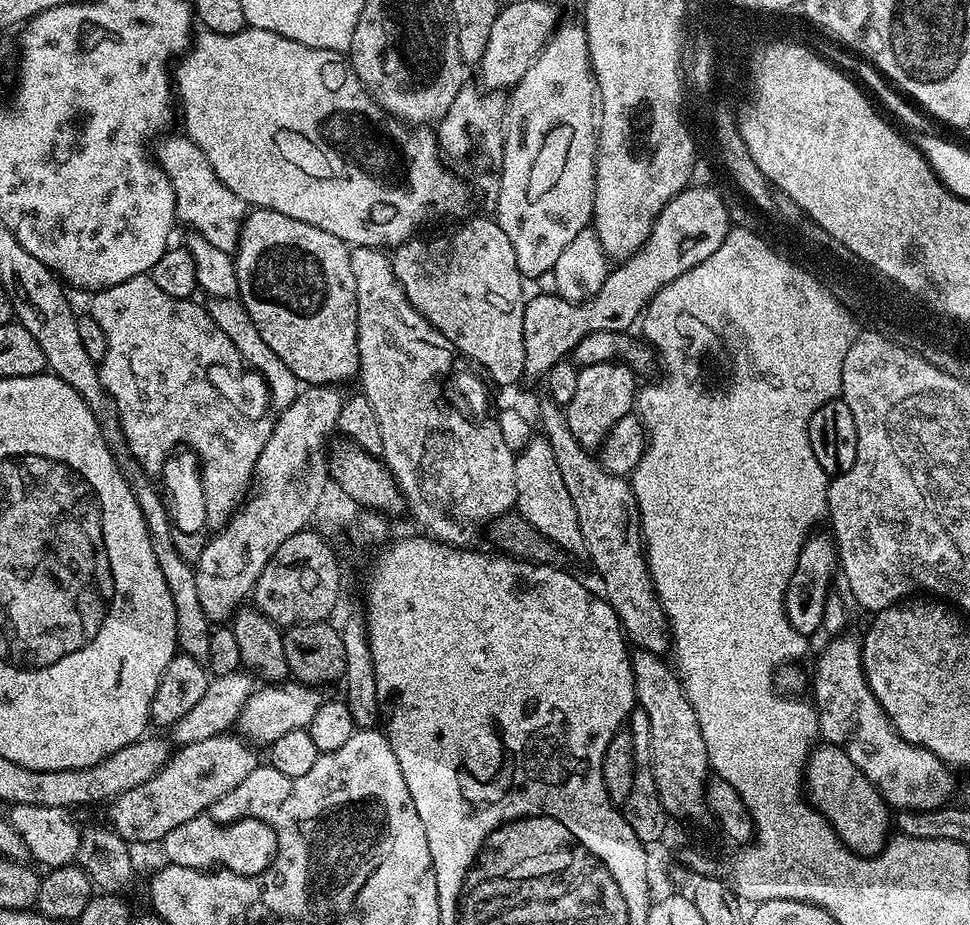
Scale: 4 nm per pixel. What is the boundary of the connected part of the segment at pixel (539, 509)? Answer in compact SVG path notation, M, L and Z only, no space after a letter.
M543 434L533 435L532 441L518 453L515 453L514 486L516 487L515 511L538 530L538 534L546 534L550 542L554 542L569 557L585 555L582 526L578 526L578 513L574 511L574 502L570 502L570 494L562 482L562 474L558 470L558 461L554 459L554 449L550 447L548 437Z

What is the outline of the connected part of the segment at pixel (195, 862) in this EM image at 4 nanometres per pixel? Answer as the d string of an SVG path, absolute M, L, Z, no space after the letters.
M211 815L195 816L190 822L182 822L178 830L170 830L162 841L164 856L169 865L177 868L199 868L201 870L212 870L219 866L221 869L233 872L239 876L257 876L265 872L272 860L276 857L276 835L274 830L261 820L242 819L232 824L220 824L213 820Z

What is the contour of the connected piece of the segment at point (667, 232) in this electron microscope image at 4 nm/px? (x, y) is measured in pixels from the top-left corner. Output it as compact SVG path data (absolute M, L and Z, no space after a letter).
M689 186L679 192L664 207L662 214L658 214L658 218L650 230L650 238L646 238L644 245L629 260L619 261L609 271L606 282L602 286L602 290L598 290L598 294L579 302L567 300L546 291L541 291L540 296L529 295L522 314L522 338L526 346L525 377L547 377L548 371L558 361L571 357L572 351L578 346L578 342L582 342L582 338L586 338L586 334L628 332L631 329L631 324L635 320L637 323L643 317L645 308L652 303L658 290L662 290L670 282L674 282L674 278L682 278L682 274L686 274L686 270L694 270L694 266L698 266L698 262L706 262L706 258L710 258L710 254L714 254L714 250L718 250L718 246L722 246L730 227L728 208L724 205L723 198L714 189L715 187L712 186Z

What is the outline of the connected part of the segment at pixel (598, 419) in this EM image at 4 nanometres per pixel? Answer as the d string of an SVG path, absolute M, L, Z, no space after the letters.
M617 361L602 362L598 366L586 366L578 371L578 391L566 405L568 429L583 448L599 449L604 443L606 434L611 430L618 418L629 415L633 411L634 401L638 395L637 373L627 364Z

